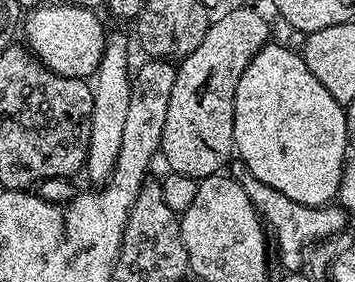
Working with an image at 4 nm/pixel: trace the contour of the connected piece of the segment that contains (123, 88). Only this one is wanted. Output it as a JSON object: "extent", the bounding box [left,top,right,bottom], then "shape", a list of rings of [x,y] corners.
{"extent":[85,32,132,185],"shape":[[[112,32],[105,38],[104,51],[92,83],[92,113],[89,121],[88,144],[85,148],[85,174],[102,185],[107,182],[121,153],[123,126],[127,120],[132,90],[132,71],[128,39],[122,33]]]}

